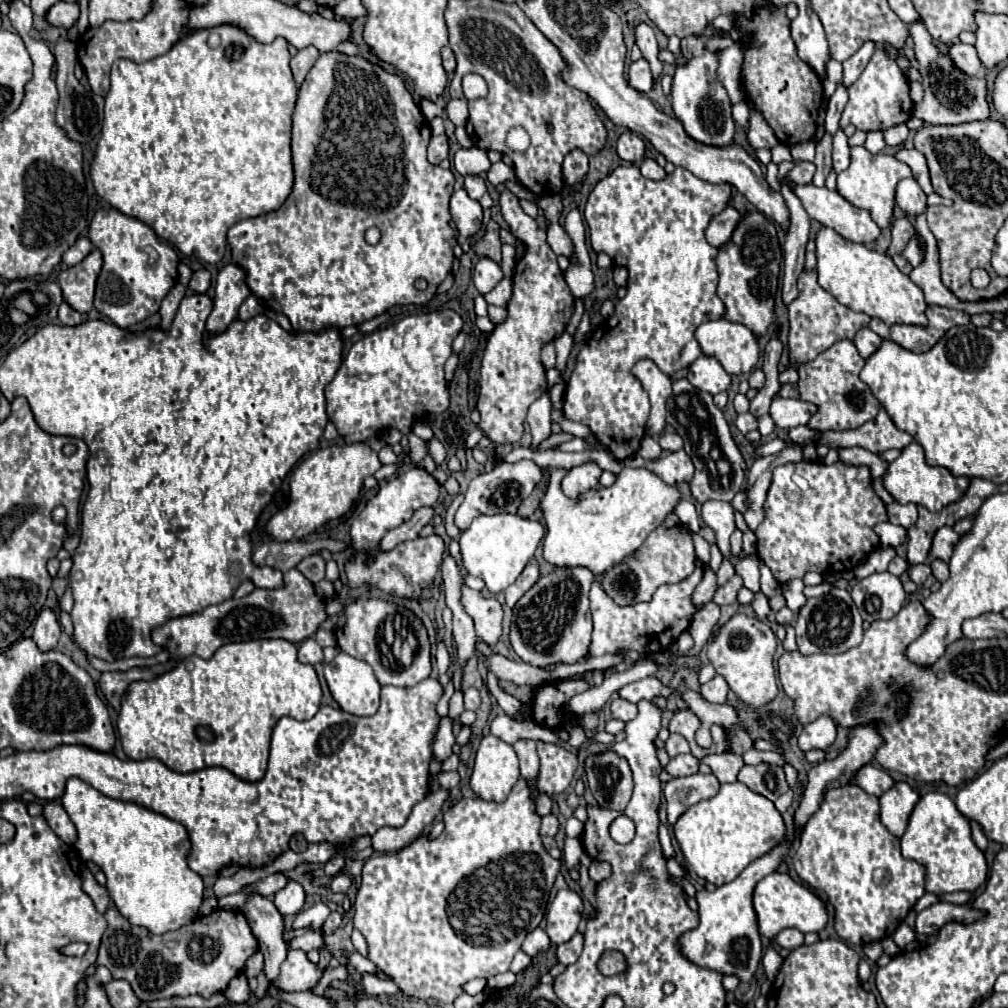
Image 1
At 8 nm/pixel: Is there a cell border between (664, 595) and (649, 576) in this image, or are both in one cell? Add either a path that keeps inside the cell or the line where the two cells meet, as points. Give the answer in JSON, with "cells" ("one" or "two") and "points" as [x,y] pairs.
{"cells":"two","points":[[622,606],[649,601],[659,586],[680,582],[683,578],[687,578],[689,574],[692,574],[694,569]]}

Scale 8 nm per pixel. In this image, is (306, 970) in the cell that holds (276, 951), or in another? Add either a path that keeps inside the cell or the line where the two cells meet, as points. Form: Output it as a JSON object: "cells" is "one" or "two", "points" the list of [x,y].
{"cells":"two","points":[[272,982],[277,981],[277,978],[279,977],[281,971],[281,966],[283,965],[283,962],[285,962],[285,960],[287,959],[290,949]]}

